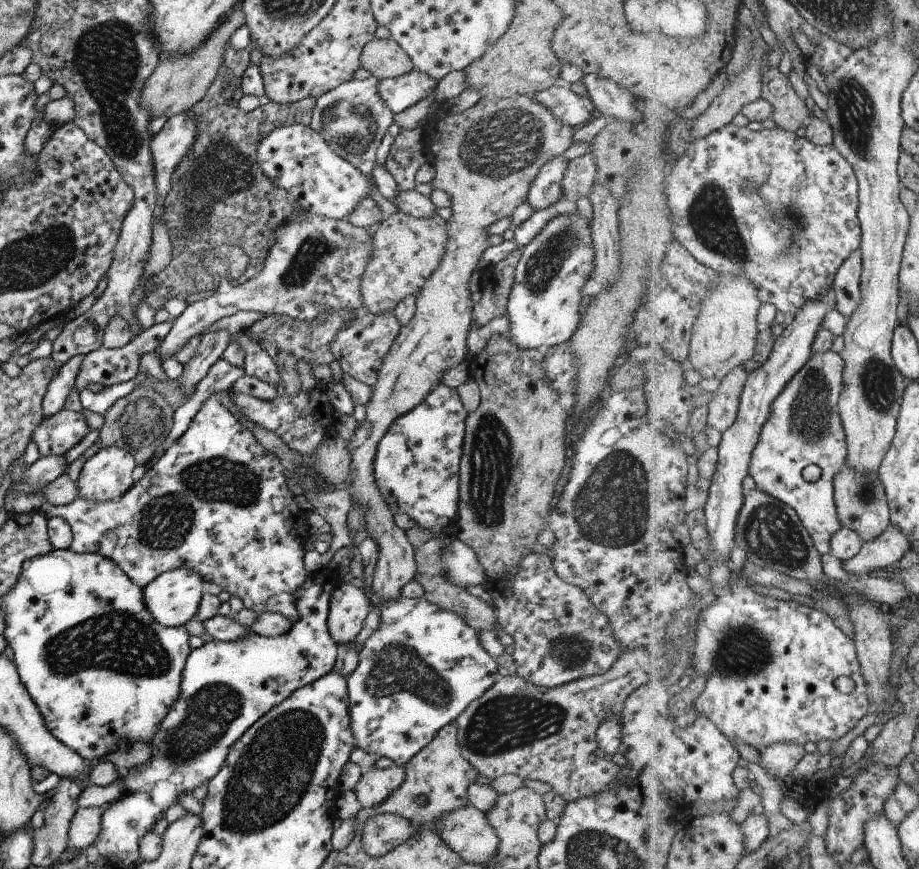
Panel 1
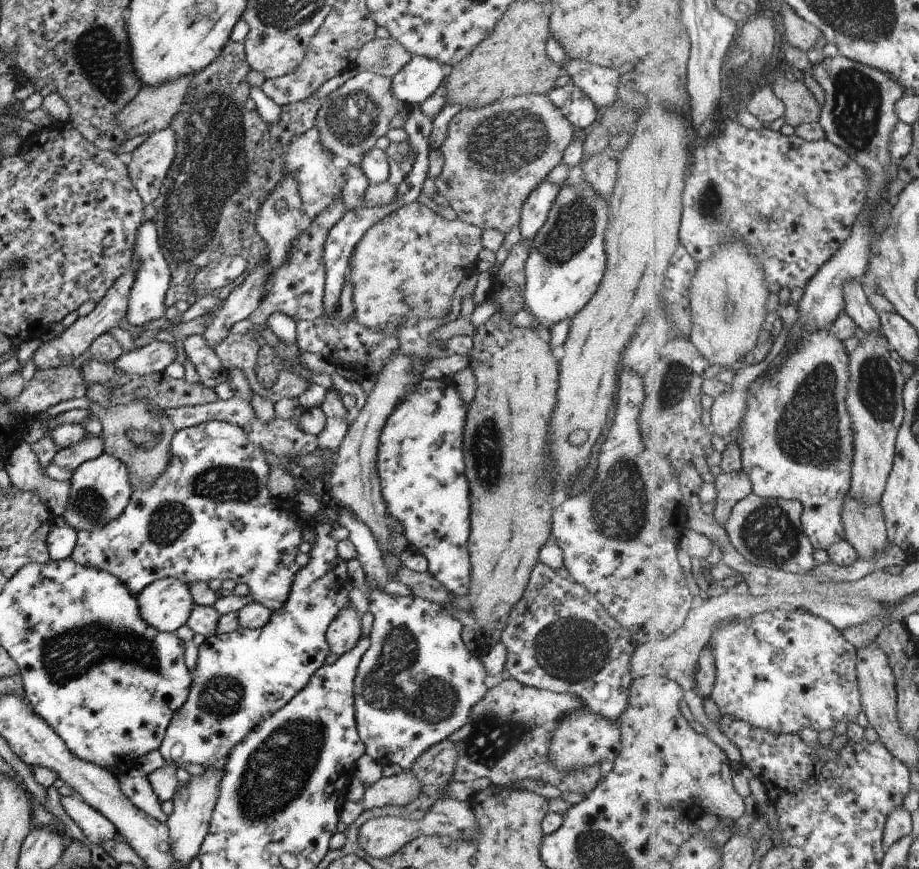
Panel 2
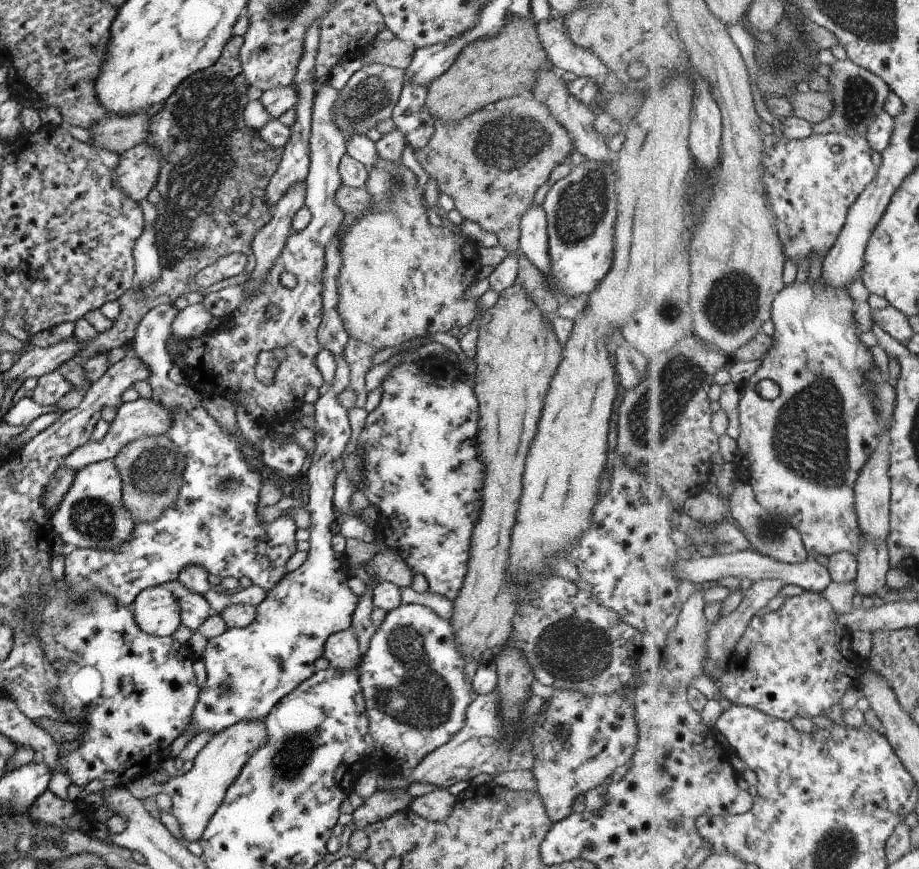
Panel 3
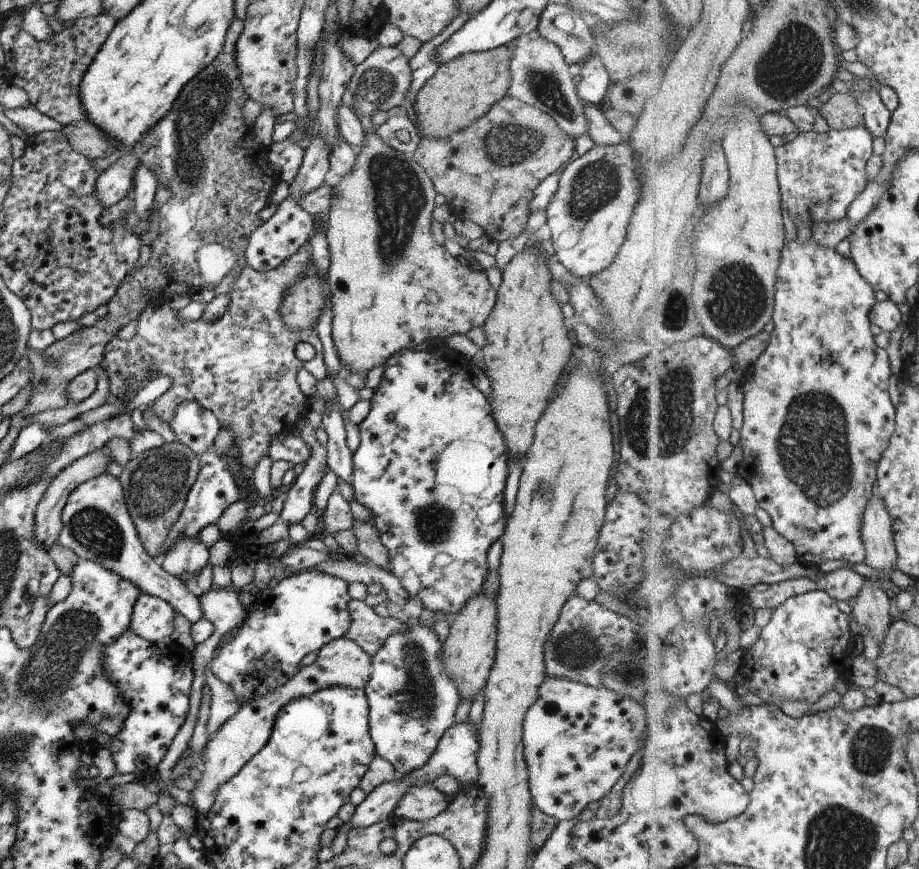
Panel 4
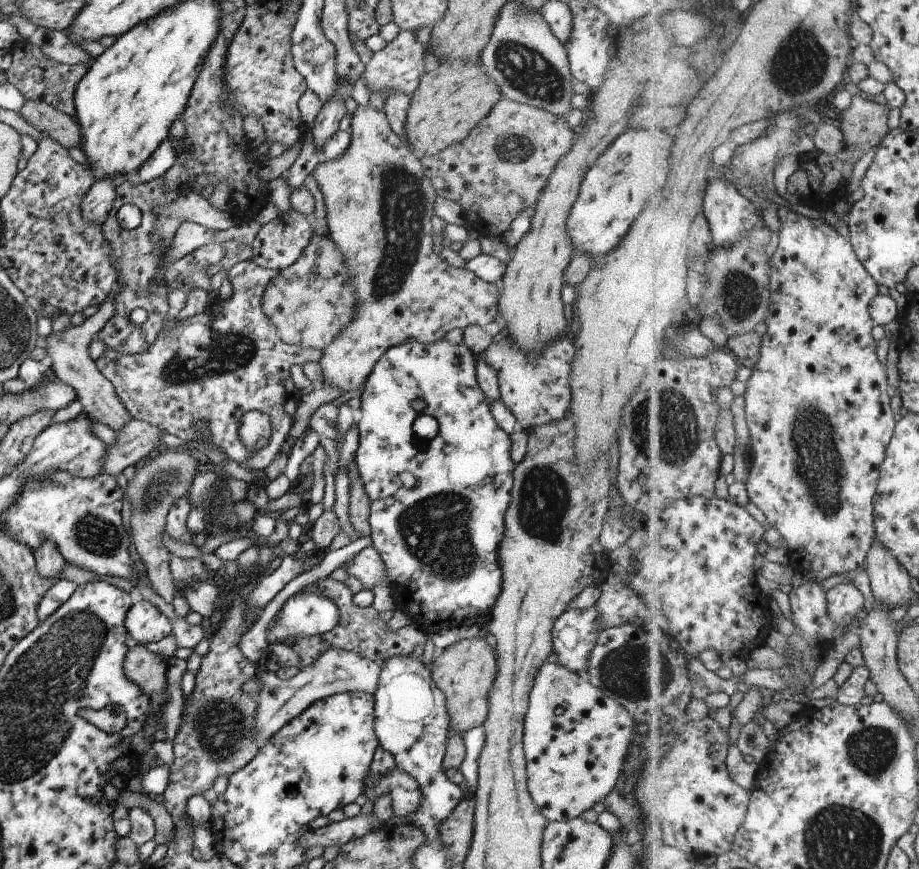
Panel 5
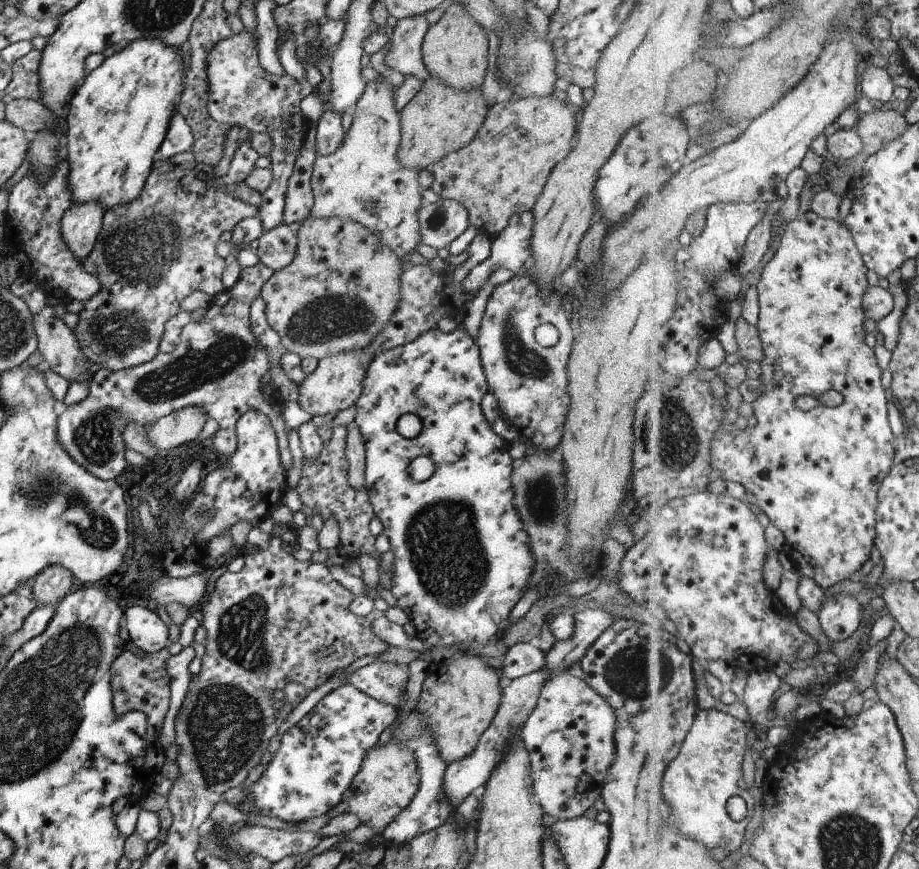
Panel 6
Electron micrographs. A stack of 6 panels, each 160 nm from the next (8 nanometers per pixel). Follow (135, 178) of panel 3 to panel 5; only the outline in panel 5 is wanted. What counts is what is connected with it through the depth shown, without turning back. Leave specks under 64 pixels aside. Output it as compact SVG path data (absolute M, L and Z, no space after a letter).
M111 178L97 179L87 189L80 204L81 218L88 223L101 226L115 198L115 182Z

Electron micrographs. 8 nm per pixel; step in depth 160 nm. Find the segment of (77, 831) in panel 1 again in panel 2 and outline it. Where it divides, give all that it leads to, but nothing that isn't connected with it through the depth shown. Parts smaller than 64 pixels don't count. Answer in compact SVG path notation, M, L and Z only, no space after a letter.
M70 796L60 797L59 802L65 814L75 822L89 842L100 845L104 840L118 837L113 823L85 802Z

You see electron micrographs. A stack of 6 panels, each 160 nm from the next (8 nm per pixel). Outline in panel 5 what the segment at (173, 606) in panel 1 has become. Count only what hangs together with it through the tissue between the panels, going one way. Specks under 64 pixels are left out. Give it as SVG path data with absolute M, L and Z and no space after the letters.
M149 601L133 603L124 618L126 634L139 645L159 642L172 632L170 621Z

